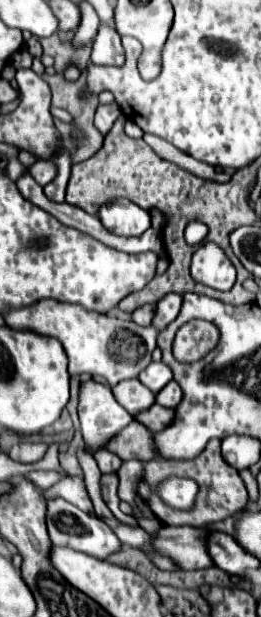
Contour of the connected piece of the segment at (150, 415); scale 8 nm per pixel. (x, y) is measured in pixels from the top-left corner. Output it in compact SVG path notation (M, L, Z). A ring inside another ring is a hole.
M155 403L149 411L141 411L135 419L137 419L139 423L143 423L151 433L159 433L159 431L163 431L163 429L173 421L173 415L175 415L173 409L159 407L159 405Z

